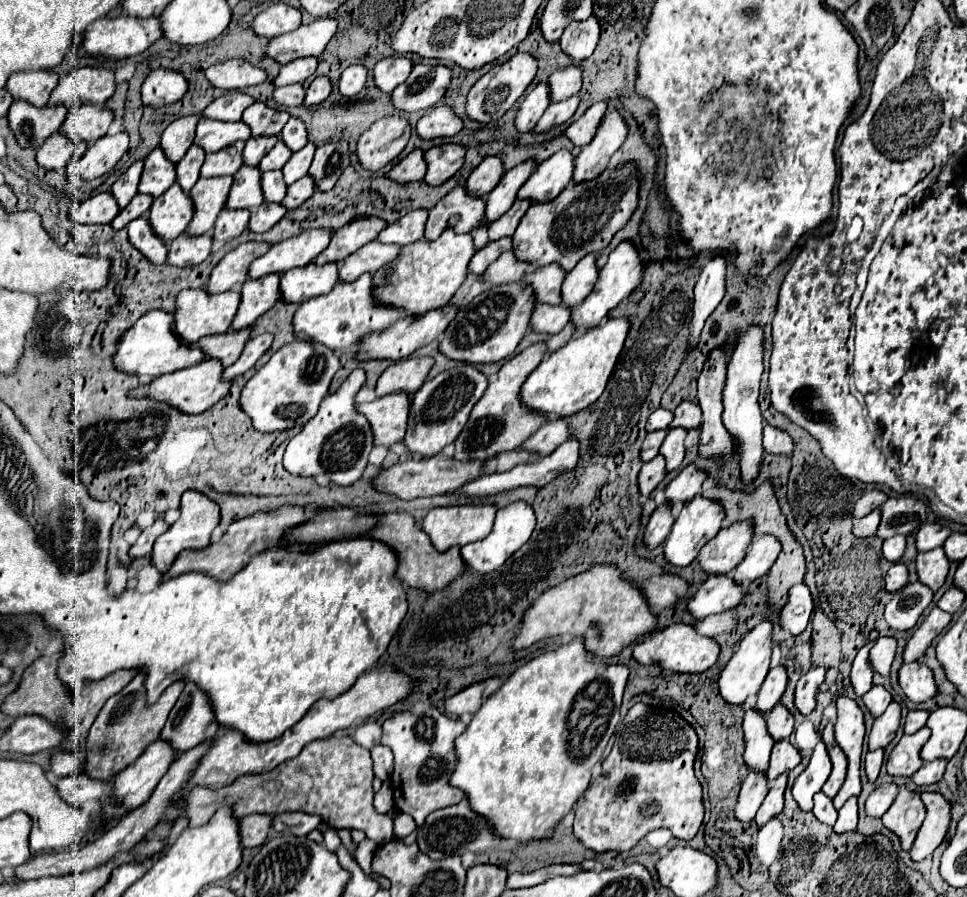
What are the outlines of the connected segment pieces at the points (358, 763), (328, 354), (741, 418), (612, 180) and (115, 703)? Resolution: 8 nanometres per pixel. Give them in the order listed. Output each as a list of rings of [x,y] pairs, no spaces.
[[[351,736],[323,738],[309,742],[299,756],[279,764],[277,768],[261,776],[241,776],[233,784],[211,790],[193,788],[189,796],[181,800],[181,812],[187,816],[189,826],[205,824],[213,812],[223,804],[233,804],[233,814],[243,818],[247,814],[279,814],[279,812],[315,812],[323,822],[347,830],[363,830],[375,844],[393,840],[393,820],[387,814],[379,814],[373,806],[373,762],[367,748],[359,746]]]
[[[305,340],[285,344],[245,384],[241,392],[241,408],[245,408],[245,412],[253,420],[253,426],[259,432],[275,432],[303,426],[317,414],[319,402],[327,394],[331,378],[339,370],[339,366],[339,358],[333,354],[333,350],[325,346],[309,344]]]
[[[751,324],[737,342],[733,356],[729,360],[725,388],[723,388],[723,422],[737,444],[739,458],[741,458],[741,476],[743,482],[749,484],[759,472],[763,446],[761,446],[761,432],[763,432],[763,418],[759,410],[759,382],[763,374],[763,330],[761,324]]]
[[[627,162],[621,168],[615,170],[603,170],[595,180],[589,182],[571,182],[559,196],[557,200],[549,200],[549,204],[531,204],[529,210],[525,212],[525,216],[521,218],[519,228],[513,234],[513,252],[519,260],[529,260],[535,262],[539,266],[557,262],[561,264],[565,270],[571,270],[583,256],[587,256],[589,252],[601,252],[611,238],[615,236],[615,232],[619,232],[629,218],[633,216],[633,212],[637,210],[639,204],[639,170],[635,162]]]
[[[139,672],[121,692],[117,692],[101,708],[99,716],[95,718],[87,740],[87,774],[91,778],[107,780],[109,776],[129,766],[153,740],[161,736],[161,728],[165,726],[165,720],[183,688],[185,688],[185,680],[177,680],[177,684],[165,688],[165,692],[157,702],[149,704],[145,690],[145,672]]]

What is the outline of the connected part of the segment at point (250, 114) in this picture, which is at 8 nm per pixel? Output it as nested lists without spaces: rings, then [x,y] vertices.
[[[253,102],[243,112],[243,122],[251,126],[251,136],[275,136],[281,134],[283,126],[291,116],[287,112],[279,112],[269,108],[265,102]]]

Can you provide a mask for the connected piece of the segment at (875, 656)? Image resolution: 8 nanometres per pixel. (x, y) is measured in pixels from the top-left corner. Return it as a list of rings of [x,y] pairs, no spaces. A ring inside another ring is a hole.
[[[883,636],[877,640],[877,644],[871,648],[871,666],[881,676],[889,676],[891,664],[897,650],[897,638],[895,636]]]

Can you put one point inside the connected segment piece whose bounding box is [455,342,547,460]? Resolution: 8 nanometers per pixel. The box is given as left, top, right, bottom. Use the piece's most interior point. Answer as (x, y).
(498, 423)

